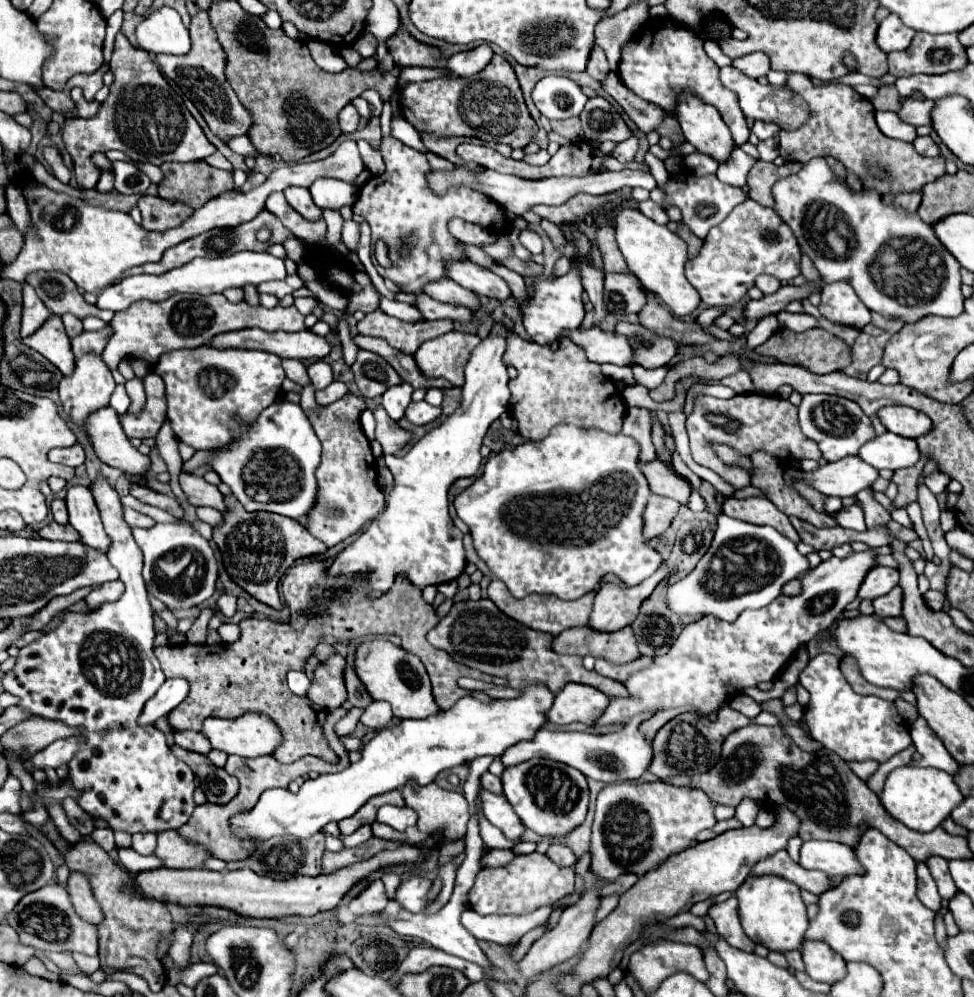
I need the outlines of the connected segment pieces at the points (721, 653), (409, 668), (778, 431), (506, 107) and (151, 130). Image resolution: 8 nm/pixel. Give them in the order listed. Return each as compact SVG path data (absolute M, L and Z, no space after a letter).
M851 553L847 559L831 557L799 579L799 595L779 595L775 603L763 609L743 611L735 623L723 623L715 615L703 615L685 625L665 655L653 657L649 667L629 675L623 685L631 695L609 697L607 709L591 727L619 725L639 713L657 713L673 707L691 707L697 715L707 717L745 689L753 689L761 681L773 681L801 645L835 623L839 613L857 597L857 589L871 567L875 567L875 553Z
M363 641L357 649L355 669L369 695L375 701L391 703L393 715L399 719L425 719L441 711L431 695L431 683L423 663L415 655L409 655L407 651L389 641Z
M757 393L735 395L731 399L699 397L693 413L687 417L687 433L691 441L693 461L713 469L735 489L751 485L751 477L747 475L747 471L739 471L739 467L727 467L727 463L719 463L715 451L711 451L711 443L727 443L729 447L735 447L739 455L747 457L751 457L751 453L755 451L765 451L779 461L799 461L799 459L819 461L823 457L819 445L807 439L803 431L799 431L797 407L791 401Z
M495 55L491 63L473 77L433 79L423 83L409 83L401 95L403 117L413 123L419 133L443 135L469 135L483 141L507 143L513 149L525 147L537 133L537 123L527 111L521 85L513 71L513 65Z
M123 33L115 39L111 71L115 73L115 83L111 85L111 93L99 113L87 121L65 121L63 143L73 159L75 179L81 189L93 189L99 181L101 173L91 163L91 153L95 151L105 153L117 149L131 159L147 161L151 165L167 161L197 161L217 151L183 105L183 99L169 87L157 65L149 59L149 53L133 47Z

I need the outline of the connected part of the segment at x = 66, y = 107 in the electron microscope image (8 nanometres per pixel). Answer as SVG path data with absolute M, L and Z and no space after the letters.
M71 81L63 91L53 91L49 87L41 87L41 89L35 89L35 91L55 113L65 113L65 111L75 113L75 103L69 97L69 89L71 89Z

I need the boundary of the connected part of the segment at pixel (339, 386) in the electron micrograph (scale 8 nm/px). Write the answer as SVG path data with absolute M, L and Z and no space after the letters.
M333 381L329 387L317 391L315 393L315 399L317 399L319 405L331 405L331 403L339 401L347 393L349 393L349 389L347 389L347 385L343 381Z

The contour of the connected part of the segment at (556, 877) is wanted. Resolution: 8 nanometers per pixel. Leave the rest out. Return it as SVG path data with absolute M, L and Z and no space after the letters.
M537 851L529 855L517 855L509 865L485 867L477 873L475 885L469 891L469 905L479 915L489 915L489 913L523 915L535 911L541 905L559 901L563 895L571 893L573 881L575 881L573 869L561 869Z

